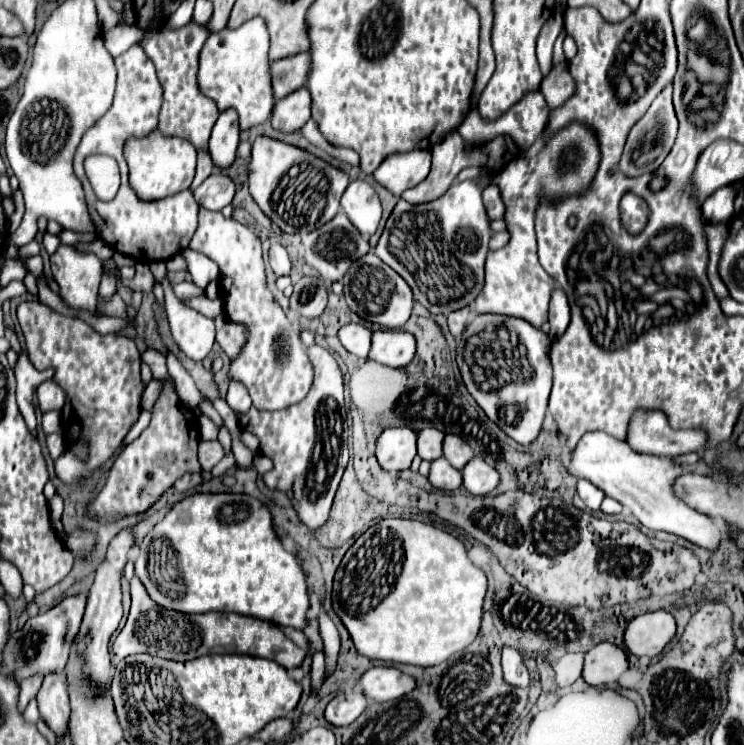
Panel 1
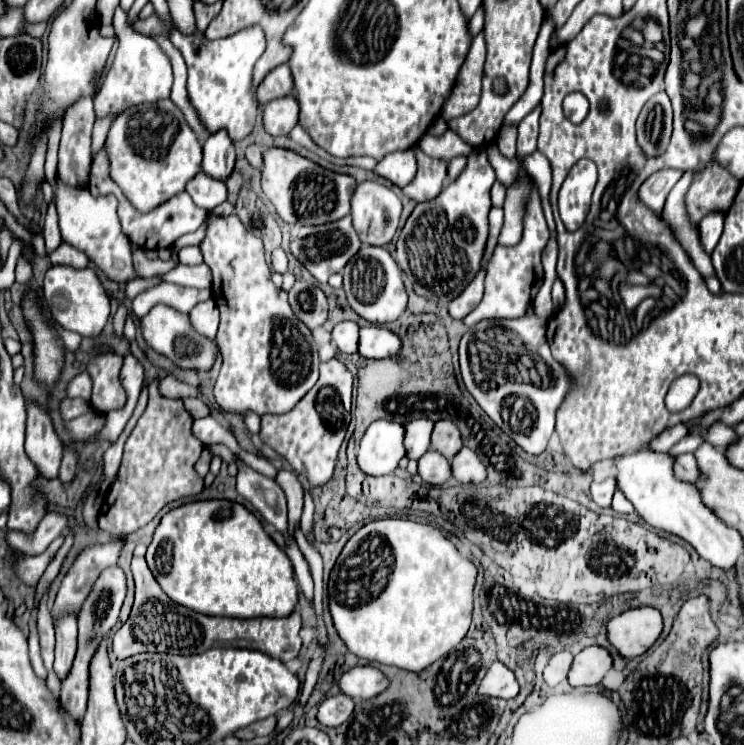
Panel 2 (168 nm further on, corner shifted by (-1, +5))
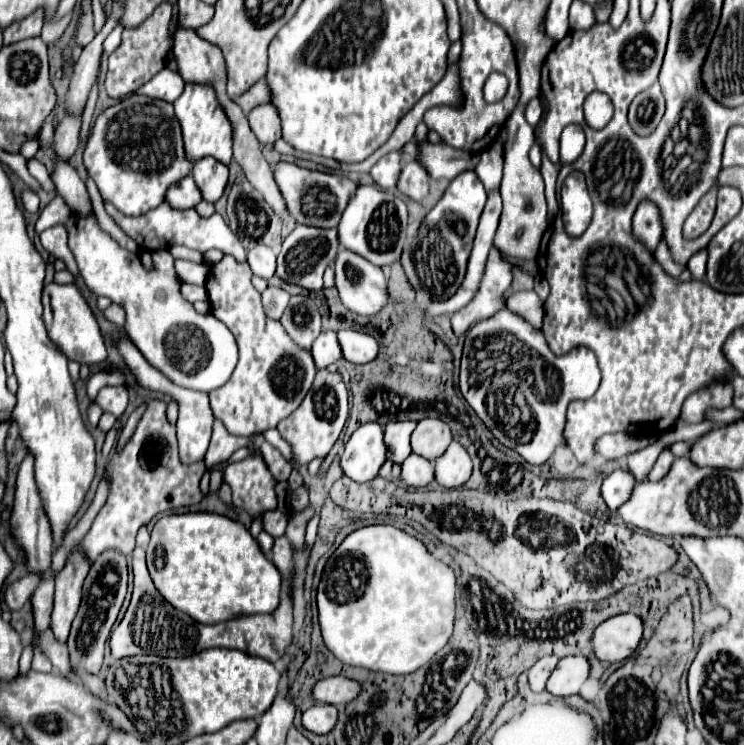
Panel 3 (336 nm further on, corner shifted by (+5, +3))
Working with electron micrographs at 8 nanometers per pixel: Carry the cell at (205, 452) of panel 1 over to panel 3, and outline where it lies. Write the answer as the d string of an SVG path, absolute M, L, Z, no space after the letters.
M250 445L248 449L252 453L246 459L226 467L224 481L232 487L234 507L244 509L250 515L258 515L276 509L276 479L272 477L258 447Z

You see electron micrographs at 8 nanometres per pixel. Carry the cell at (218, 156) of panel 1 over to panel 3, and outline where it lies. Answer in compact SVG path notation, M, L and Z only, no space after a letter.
M204 157L194 163L192 177L202 193L202 199L208 203L216 203L224 193L228 181L228 169L220 161L212 157Z

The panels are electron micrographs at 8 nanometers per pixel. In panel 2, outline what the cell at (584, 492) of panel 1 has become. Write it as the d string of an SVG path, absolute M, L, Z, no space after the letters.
M612 477L606 479L606 481L592 483L592 485L590 485L592 501L594 501L598 507L610 507L610 501L612 501L614 491L616 491L616 481L614 481Z

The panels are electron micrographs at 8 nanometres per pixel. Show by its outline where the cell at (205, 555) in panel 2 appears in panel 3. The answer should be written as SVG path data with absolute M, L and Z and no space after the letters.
M214 513L162 517L152 529L146 559L160 595L198 623L222 623L240 615L272 613L278 607L280 571L264 557L248 529L228 517Z

